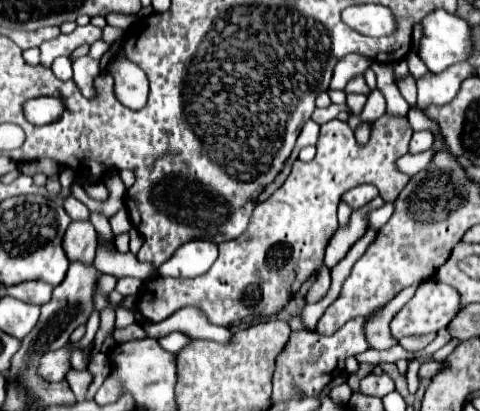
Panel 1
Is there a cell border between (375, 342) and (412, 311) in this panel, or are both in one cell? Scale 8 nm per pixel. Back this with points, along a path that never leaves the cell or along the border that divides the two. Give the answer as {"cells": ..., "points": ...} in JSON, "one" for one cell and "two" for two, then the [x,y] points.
{"cells":"two","points":[[398,343],[391,336],[390,323],[394,315],[414,296],[419,284]]}

